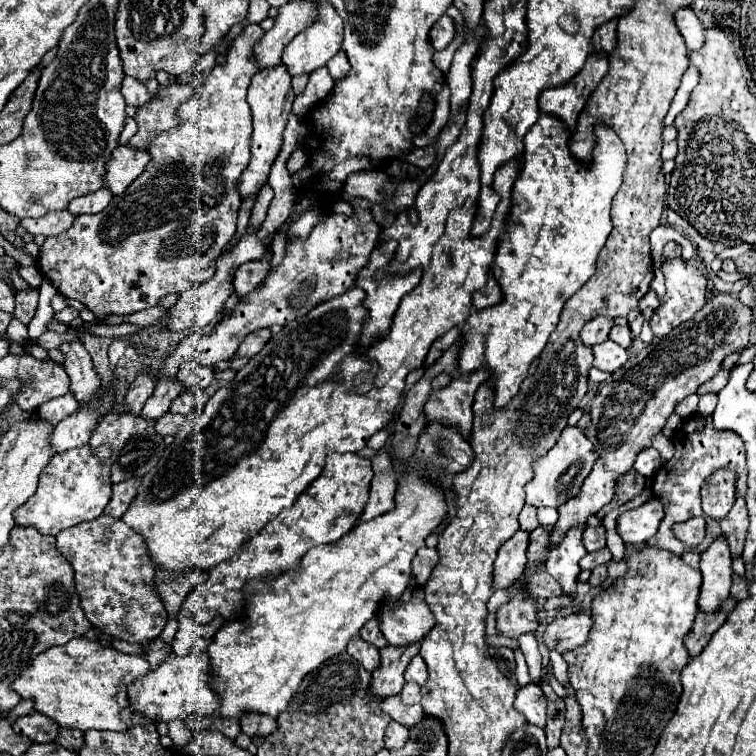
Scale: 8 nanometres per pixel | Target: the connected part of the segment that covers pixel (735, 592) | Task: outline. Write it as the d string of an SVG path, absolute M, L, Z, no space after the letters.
M733 577L733 587L731 587L731 595L735 601L741 601L747 597L747 585L745 585L745 579L743 577Z

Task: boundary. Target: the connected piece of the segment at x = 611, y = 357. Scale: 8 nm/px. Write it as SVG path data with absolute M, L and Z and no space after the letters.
M605 341L605 343L599 343L599 345L593 345L593 355L595 355L595 361L593 365L601 371L607 371L607 373L615 373L617 369L621 369L629 355L627 355L627 349L623 349L621 345L613 343L613 341Z

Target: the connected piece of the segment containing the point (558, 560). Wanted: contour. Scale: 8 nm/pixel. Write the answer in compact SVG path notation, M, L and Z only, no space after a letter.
M585 525L569 531L569 535L565 535L565 541L561 541L557 547L553 547L549 551L549 559L545 563L547 571L561 583L565 595L571 595L571 597L577 597L575 581L581 571L579 559L583 555L587 555L587 551L581 543L583 529L585 529Z

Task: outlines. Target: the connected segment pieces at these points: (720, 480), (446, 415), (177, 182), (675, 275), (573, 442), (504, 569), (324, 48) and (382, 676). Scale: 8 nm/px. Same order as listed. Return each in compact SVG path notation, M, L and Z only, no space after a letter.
M715 471L701 487L701 501L707 517L723 519L735 503L735 473Z
M479 369L471 375L461 375L455 381L451 381L447 387L439 389L439 397L433 393L429 395L429 401L425 403L425 417L427 421L441 421L451 427L457 427L465 439L469 439L471 433L471 421L473 421L473 399L479 389L479 385L489 377L485 369Z
M257 23L243 27L231 41L225 63L215 65L197 95L179 107L177 115L181 115L183 123L157 135L151 143L151 161L125 193L113 197L101 213L81 215L65 233L45 239L39 255L39 271L53 281L61 295L81 301L97 317L129 315L155 307L163 295L179 295L213 277L217 257L237 231L237 211L241 205L237 179L249 165L249 139L253 131L245 97L253 75L259 71L253 47L263 33Z
M667 259L661 267L663 275L665 275L665 285L667 285L667 293L665 293L665 303L661 309L657 309L649 321L651 325L651 331L655 333L655 337L665 337L669 335L671 329L675 329L677 325L681 325L683 321L691 319L703 305L705 305L705 285L707 285L707 279L705 275L693 265L693 263L687 263L683 259Z
M565 427L565 431L561 431L555 447L545 457L541 457L539 461L533 463L535 477L525 487L527 503L535 505L535 507L545 507L545 505L561 507L563 503L567 503L571 497L575 497L581 491L581 485L587 479L589 471L593 469L595 461L597 461L597 451L593 451L593 443L589 443L585 429Z
M517 531L497 553L495 559L495 589L511 585L527 565L529 531Z
M321 3L319 7L317 23L295 35L283 51L283 63L293 77L325 67L325 63L341 51L343 21L329 3Z
M411 643L409 647L393 647L387 645L381 649L381 667L373 671L369 691L377 697L389 697L401 693L405 685L405 669L411 663L413 655L419 653L419 643Z

